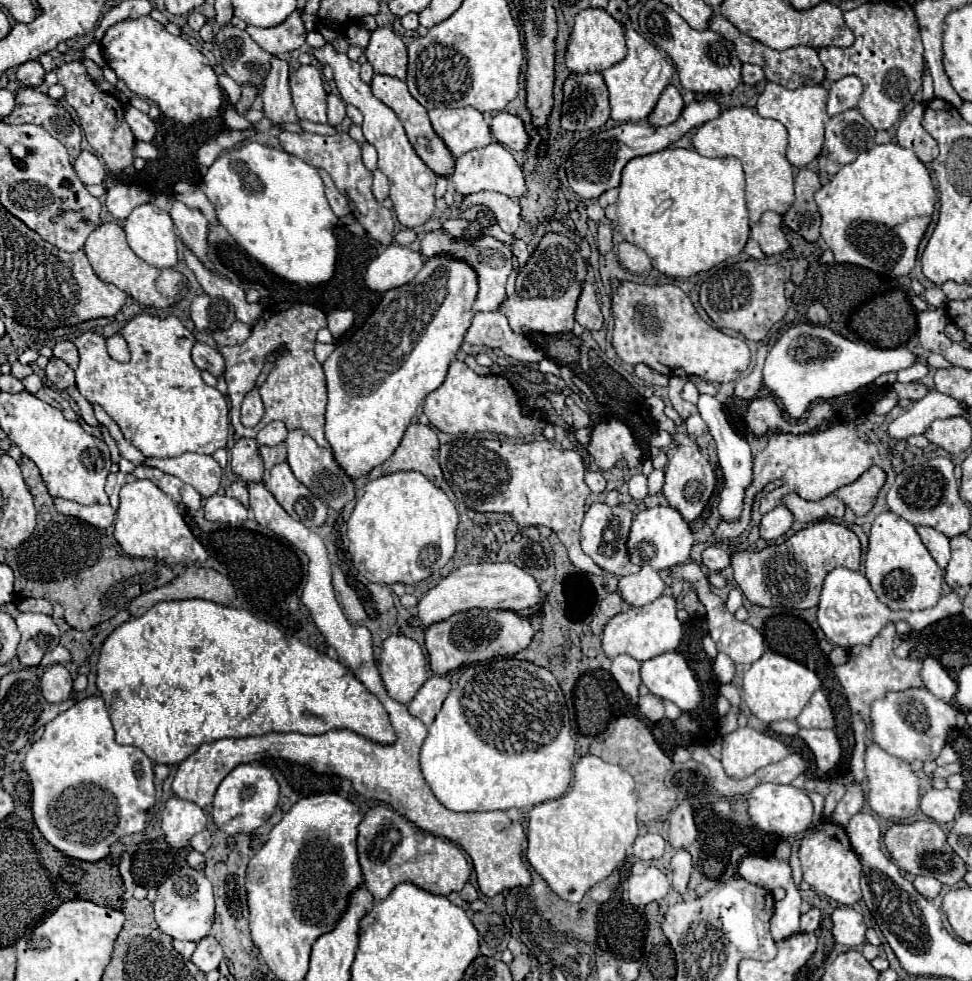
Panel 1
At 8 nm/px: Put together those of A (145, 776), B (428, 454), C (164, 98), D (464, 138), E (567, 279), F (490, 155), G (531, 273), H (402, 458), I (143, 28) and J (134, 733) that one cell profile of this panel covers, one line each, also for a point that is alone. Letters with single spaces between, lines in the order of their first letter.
A
B H
C I
D
E G
F
J

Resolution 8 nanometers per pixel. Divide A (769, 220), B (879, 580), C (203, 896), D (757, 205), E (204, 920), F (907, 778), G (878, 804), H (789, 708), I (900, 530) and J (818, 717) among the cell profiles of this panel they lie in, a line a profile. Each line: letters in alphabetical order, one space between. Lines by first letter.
A
B I
C E
D
F G
H
J

